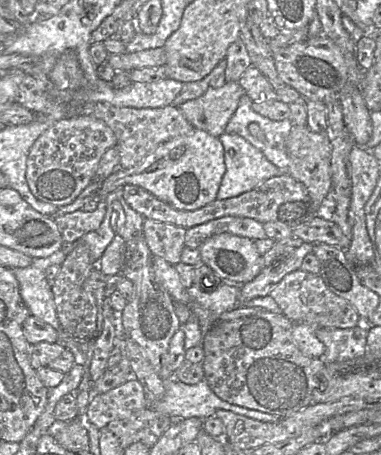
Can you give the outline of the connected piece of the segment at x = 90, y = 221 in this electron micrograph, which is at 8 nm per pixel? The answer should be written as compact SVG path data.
M102 200L92 212L76 210L63 215L54 215L64 245L72 244L90 231L96 230L105 216L106 202Z

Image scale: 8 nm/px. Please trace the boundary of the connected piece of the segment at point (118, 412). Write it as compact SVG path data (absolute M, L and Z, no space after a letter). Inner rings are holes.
M136 379L106 392L91 400L86 417L98 429L110 422L129 418L133 413L149 407L142 384Z

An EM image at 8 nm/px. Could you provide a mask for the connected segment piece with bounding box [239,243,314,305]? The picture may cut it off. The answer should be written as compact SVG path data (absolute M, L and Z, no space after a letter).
M302 243L285 261L277 261L264 268L253 280L240 287L240 305L246 305L257 297L269 295L270 291L289 273L300 269L305 256L313 252L314 244Z

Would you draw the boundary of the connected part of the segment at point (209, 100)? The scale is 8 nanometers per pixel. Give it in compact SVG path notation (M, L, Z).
M239 82L209 89L202 96L181 104L178 108L195 129L219 138L235 113L239 100L245 94Z

